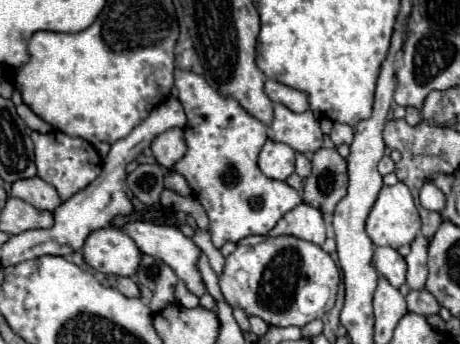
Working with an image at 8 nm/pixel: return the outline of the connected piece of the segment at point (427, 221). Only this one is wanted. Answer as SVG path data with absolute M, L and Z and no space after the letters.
M420 208L420 216L422 216L422 234L426 236L426 238L430 238L434 232L436 232L436 228L438 228L438 224L442 222L442 220L436 220L436 214L434 212L428 212L428 210L422 210Z

